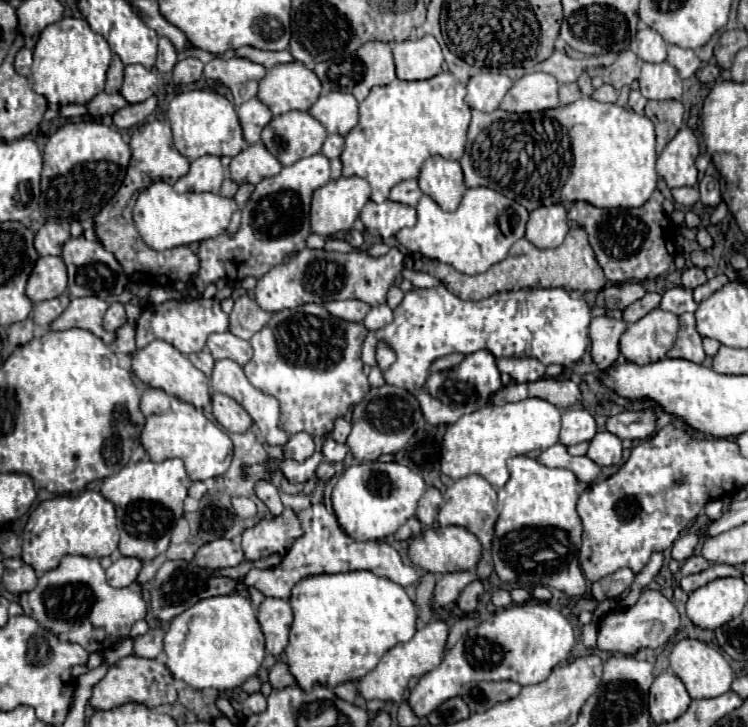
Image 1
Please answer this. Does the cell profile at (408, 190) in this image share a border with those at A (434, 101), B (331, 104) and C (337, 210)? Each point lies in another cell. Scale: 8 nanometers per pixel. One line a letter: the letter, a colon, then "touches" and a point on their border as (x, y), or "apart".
A: touches (399, 182)
B: apart
C: apart

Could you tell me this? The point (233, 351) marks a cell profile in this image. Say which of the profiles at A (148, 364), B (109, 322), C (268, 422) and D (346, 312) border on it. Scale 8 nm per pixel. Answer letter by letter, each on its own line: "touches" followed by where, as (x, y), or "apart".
A: apart
B: apart
C: touches (231, 359)
D: apart

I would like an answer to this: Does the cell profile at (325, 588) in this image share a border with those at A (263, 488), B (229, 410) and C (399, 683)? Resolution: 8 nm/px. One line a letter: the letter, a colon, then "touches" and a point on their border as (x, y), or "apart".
A: apart
B: apart
C: touches (388, 650)

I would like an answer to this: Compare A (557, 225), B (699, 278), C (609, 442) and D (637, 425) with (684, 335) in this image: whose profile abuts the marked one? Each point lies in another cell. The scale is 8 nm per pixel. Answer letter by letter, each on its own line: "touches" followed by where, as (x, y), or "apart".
A: apart
B: apart
C: apart
D: apart

